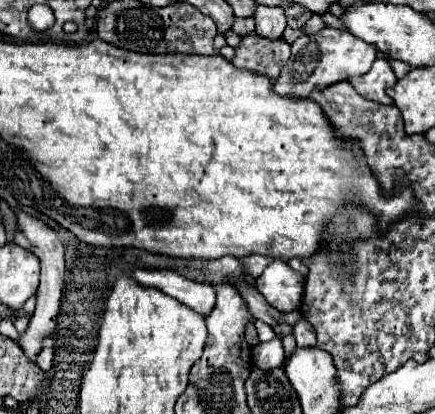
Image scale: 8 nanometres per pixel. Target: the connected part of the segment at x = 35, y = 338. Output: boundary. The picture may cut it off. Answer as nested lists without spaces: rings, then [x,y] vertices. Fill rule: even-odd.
[[[18,209],[16,211],[16,221],[18,221],[18,229],[28,237],[28,241],[32,245],[32,251],[40,259],[40,265],[42,265],[40,287],[38,287],[38,293],[36,293],[36,311],[30,317],[30,325],[28,325],[26,333],[22,333],[22,337],[20,337],[20,347],[26,351],[26,357],[32,359],[32,361],[36,361],[36,355],[42,349],[40,341],[46,335],[52,335],[52,331],[56,327],[56,315],[60,311],[60,297],[62,297],[64,271],[66,271],[64,269],[64,245],[60,243],[58,233],[52,227],[48,227],[44,221],[36,219],[34,215]]]

